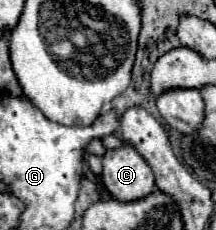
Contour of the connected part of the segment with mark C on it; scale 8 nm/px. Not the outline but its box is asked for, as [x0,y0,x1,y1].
[103,143,155,199]

